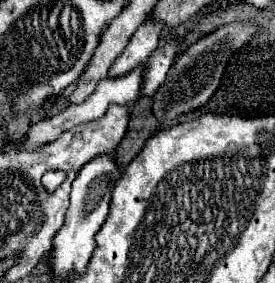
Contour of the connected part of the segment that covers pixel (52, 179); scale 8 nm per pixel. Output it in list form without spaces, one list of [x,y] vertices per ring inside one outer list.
[[[46,172],[44,176],[42,176],[42,184],[44,184],[44,188],[46,190],[56,190],[60,184],[62,184],[62,180],[64,180],[64,172]]]

